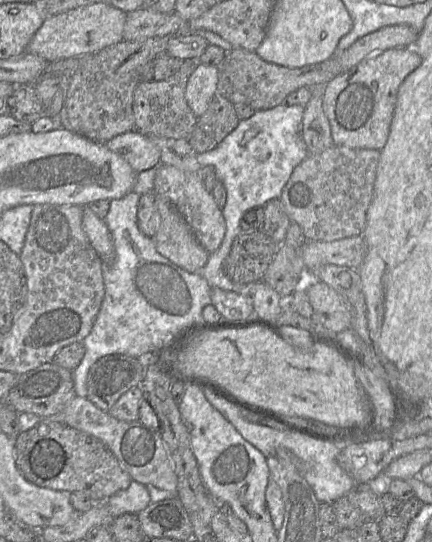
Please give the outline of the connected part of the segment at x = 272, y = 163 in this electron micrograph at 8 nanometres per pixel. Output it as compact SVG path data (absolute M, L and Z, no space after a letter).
M282 103L271 109L255 111L251 117L240 120L237 127L216 148L197 154L202 166L210 165L214 168L217 179L223 183L227 193L226 204L222 208L226 223L224 238L199 272L211 287L248 293L251 297L252 286L234 284L225 275L223 263L233 241L242 232L242 216L254 207L264 206L269 200L280 198L294 168L308 156L308 148L302 137L304 110L303 105Z

